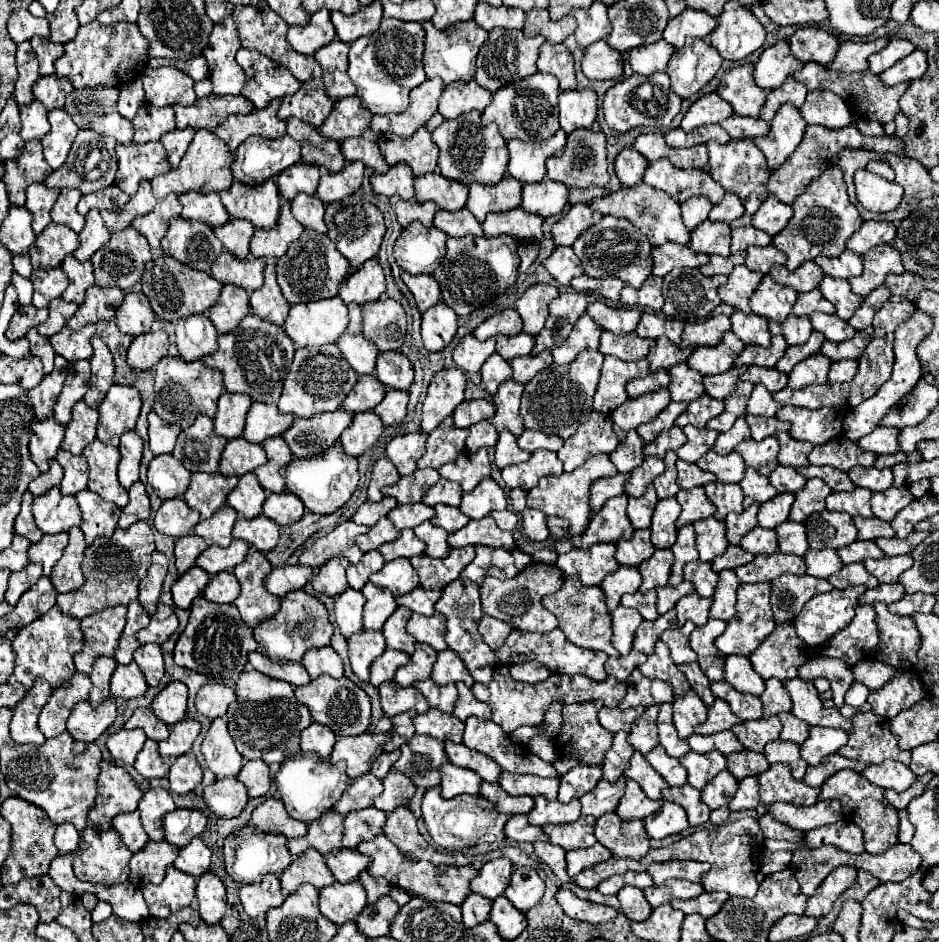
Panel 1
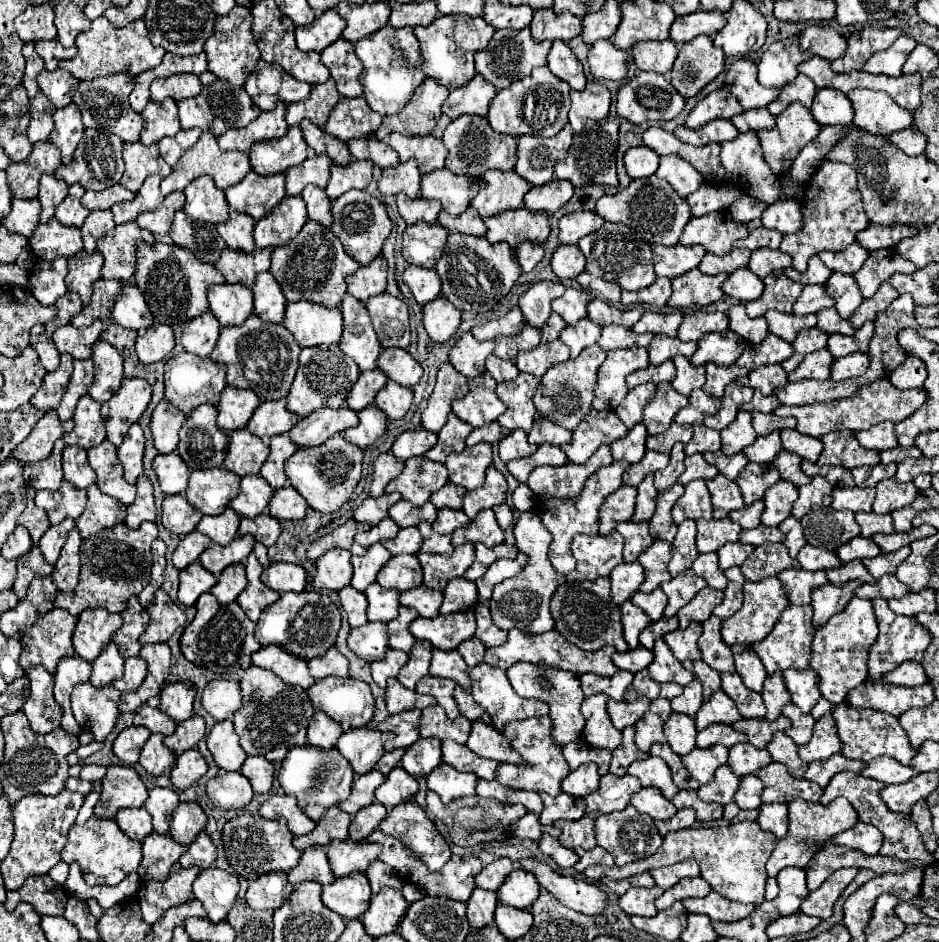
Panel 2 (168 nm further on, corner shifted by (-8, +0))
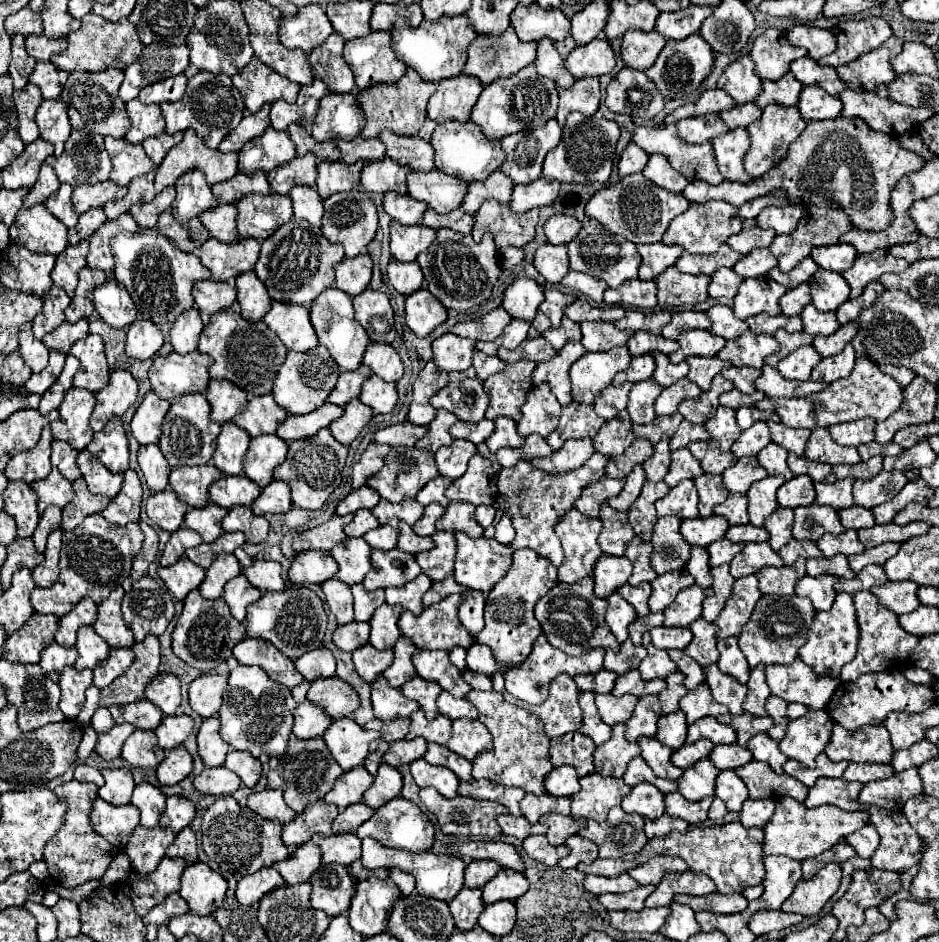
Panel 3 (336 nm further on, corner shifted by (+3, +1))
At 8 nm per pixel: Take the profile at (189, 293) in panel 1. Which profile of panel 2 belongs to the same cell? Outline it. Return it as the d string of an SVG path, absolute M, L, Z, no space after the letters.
M142 243L138 247L138 265L134 281L140 287L140 291L144 291L152 315L160 323L176 327L186 325L190 319L208 311L206 291L210 285L224 283L224 275L220 275L220 271L216 271L214 265L200 263L188 249L164 243L154 243L152 247L148 247Z

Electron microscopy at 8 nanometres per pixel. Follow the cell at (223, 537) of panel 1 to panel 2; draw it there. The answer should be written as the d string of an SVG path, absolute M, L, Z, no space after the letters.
M228 507L222 515L216 515L216 517L204 517L200 523L198 523L198 531L208 535L214 543L218 545L228 545L234 541L236 533L238 533L238 525L240 525L240 515Z

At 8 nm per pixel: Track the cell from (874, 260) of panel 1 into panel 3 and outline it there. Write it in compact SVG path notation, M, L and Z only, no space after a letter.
M877 250L873 254L859 254L849 270L843 272L843 278L847 280L851 288L851 298L857 298L863 288L877 280L885 272L901 272L909 266L909 262L901 258L893 258L887 250Z

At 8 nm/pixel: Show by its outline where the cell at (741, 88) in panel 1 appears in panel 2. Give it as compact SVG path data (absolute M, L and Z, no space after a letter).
M738 59L726 73L728 91L748 109L760 109L778 97L778 89L766 89L756 79L756 63L752 59Z

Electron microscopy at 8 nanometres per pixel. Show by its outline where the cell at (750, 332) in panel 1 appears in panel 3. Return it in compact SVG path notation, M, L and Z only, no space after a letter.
M715 304L713 308L709 308L705 312L711 320L711 332L725 338L725 340L733 340L733 338L739 338L745 330L747 330L747 322L735 318L733 310L729 306L723 306L723 304Z

